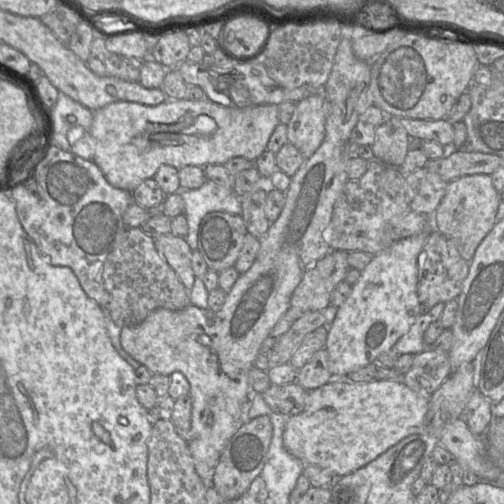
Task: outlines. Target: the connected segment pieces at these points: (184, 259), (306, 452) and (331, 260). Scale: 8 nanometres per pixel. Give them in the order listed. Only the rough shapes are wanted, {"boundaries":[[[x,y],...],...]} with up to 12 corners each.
{"boundaries":[[[172,233],[153,238],[190,297],[196,278],[191,248]],[[332,376],[284,448],[340,478],[425,425],[430,396]],[[331,250],[294,290],[291,307],[326,309],[350,269],[346,251]]]}

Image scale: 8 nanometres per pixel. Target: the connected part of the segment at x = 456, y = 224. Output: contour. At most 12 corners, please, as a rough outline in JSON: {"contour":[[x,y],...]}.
{"contour":[[490,175],[447,183],[434,229],[471,262],[496,224]]}

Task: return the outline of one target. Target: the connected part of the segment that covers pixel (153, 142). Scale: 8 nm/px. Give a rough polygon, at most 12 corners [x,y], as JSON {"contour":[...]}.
{"contour":[[117,101],[94,162],[133,192],[161,165],[255,161],[276,104]]}

